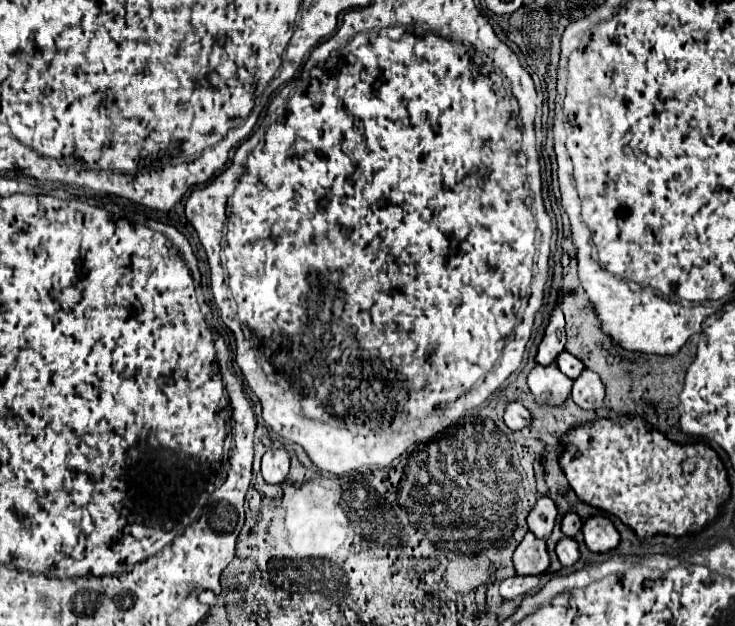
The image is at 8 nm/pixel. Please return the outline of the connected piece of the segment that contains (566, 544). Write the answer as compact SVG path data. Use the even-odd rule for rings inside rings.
M564 537L558 541L556 545L556 553L558 553L558 559L564 567L572 567L578 563L580 559L580 551L578 551L578 543L570 537Z

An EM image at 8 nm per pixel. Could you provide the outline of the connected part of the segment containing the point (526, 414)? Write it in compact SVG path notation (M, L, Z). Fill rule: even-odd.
M510 403L504 413L504 421L512 431L522 431L534 423L532 413L522 403Z

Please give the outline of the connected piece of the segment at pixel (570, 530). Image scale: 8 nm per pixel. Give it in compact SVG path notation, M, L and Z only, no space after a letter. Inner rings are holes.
M568 513L564 519L562 519L562 533L564 535L576 535L580 533L582 529L582 519L576 515L576 513Z

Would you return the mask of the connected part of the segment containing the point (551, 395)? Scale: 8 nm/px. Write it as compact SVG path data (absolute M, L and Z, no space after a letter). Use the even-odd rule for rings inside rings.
M556 363L548 367L536 365L528 375L528 387L540 405L562 405L572 393L572 383L572 379L560 373Z

